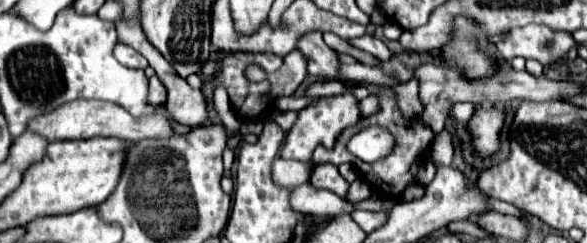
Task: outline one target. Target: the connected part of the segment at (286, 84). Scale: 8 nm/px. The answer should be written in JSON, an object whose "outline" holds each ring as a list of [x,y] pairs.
{"outline":[[[298,50],[286,54],[284,68],[280,72],[274,72],[274,76],[270,76],[272,90],[276,90],[272,92],[274,98],[292,96],[304,78],[306,78],[306,58]]]}

